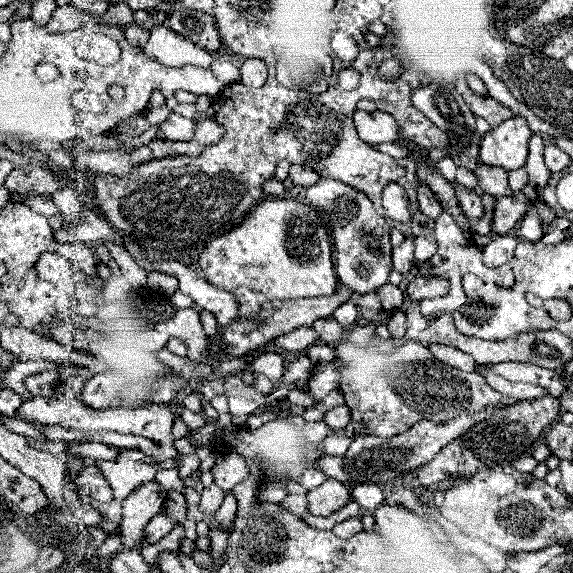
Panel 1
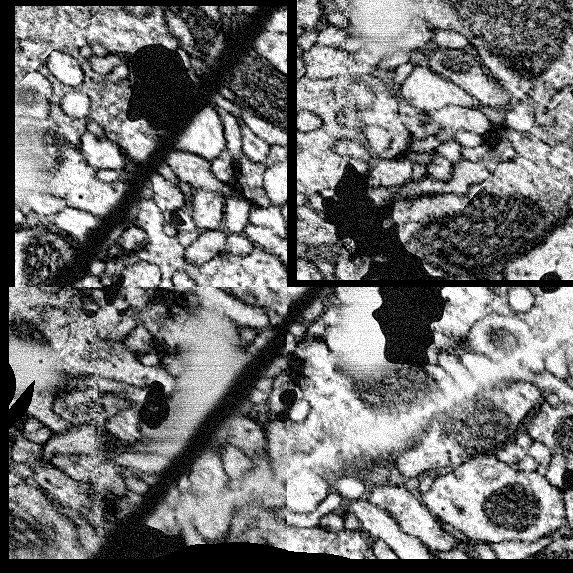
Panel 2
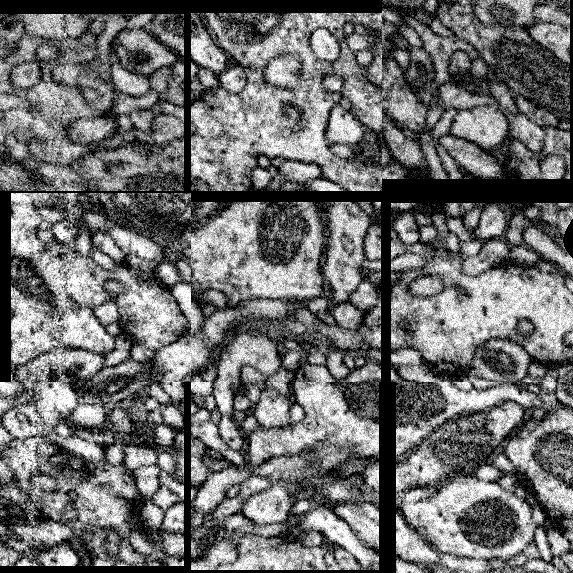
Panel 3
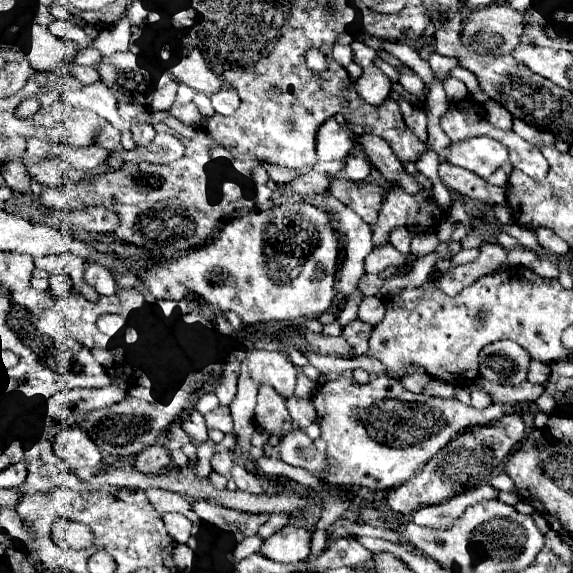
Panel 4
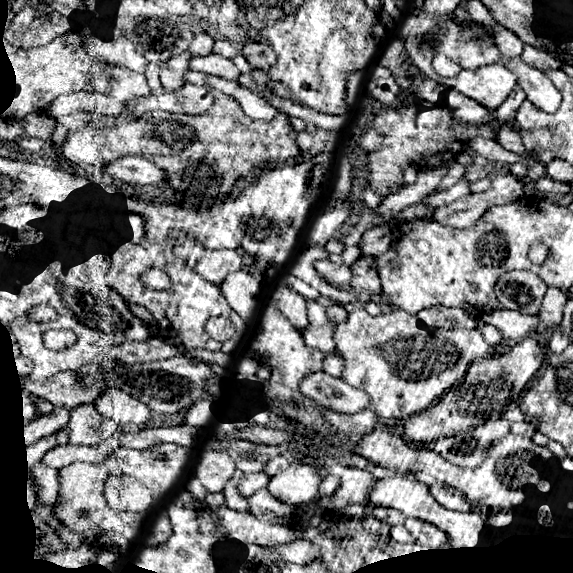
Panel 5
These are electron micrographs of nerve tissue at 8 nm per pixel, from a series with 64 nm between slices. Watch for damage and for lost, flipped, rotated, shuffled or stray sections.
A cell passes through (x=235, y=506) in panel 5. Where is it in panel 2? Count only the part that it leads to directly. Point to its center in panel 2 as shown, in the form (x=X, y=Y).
(x=349, y=395)

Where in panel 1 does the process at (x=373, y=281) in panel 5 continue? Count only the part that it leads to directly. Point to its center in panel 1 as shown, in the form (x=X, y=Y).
(x=370, y=305)

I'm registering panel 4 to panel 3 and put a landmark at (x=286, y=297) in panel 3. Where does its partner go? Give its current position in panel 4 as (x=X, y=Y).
(x=297, y=316)

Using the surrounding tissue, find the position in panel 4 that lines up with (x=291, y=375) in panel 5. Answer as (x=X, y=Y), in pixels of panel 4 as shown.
(x=277, y=441)

